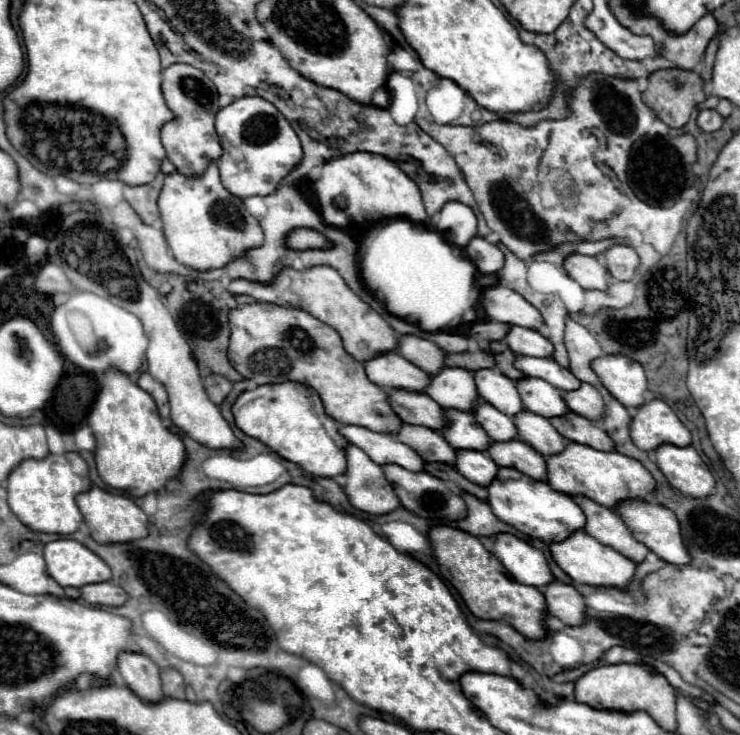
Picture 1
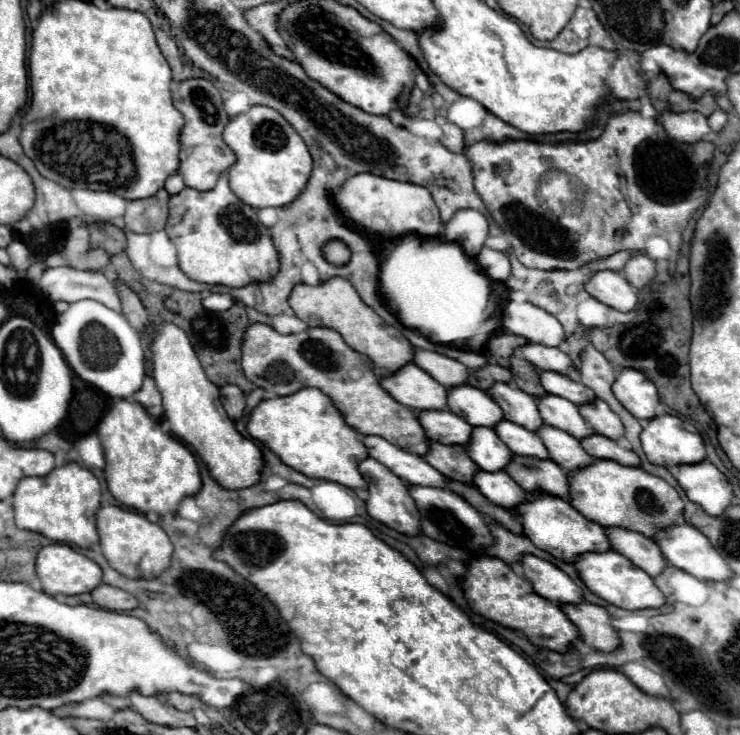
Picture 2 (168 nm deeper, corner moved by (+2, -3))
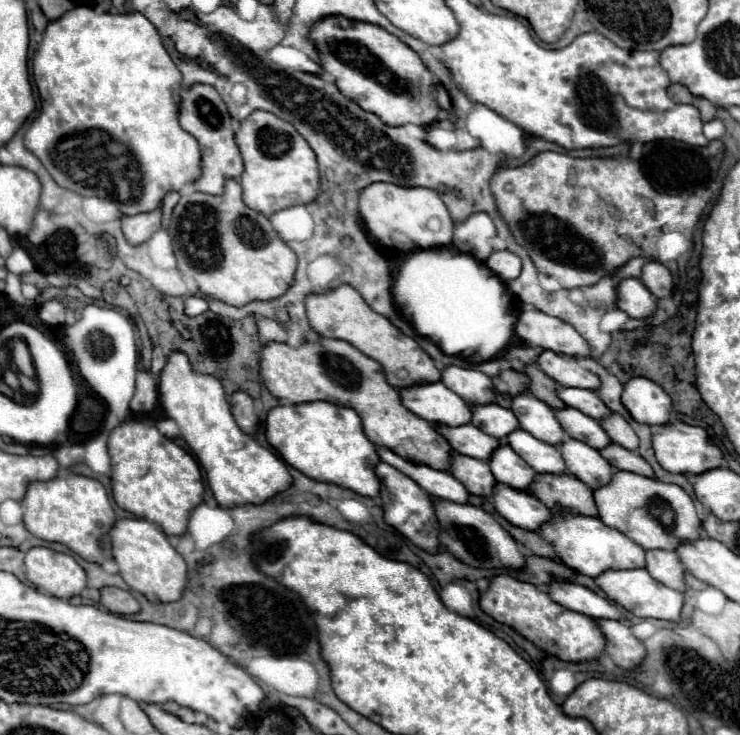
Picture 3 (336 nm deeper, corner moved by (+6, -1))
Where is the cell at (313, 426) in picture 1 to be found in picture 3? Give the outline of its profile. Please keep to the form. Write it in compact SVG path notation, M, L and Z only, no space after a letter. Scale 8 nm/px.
M326 401L274 407L266 419L266 439L288 465L310 479L334 483L364 497L380 495L380 481L374 471L380 457L376 445L364 435L362 419L354 409Z

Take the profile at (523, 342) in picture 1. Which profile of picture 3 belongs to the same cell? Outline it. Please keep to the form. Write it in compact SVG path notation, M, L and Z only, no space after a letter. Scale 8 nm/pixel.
M544 351L538 359L538 367L548 377L558 381L562 387L580 387L580 389L590 389L590 391L596 391L600 387L598 375L580 367L574 357L558 355L554 351Z

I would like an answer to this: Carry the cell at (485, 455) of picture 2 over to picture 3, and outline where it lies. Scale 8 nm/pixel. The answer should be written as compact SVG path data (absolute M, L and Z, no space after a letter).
M500 445L496 453L488 461L494 477L498 481L504 481L504 485L516 485L516 489L524 489L528 493L528 481L536 477L536 471L520 457L516 455L510 445Z

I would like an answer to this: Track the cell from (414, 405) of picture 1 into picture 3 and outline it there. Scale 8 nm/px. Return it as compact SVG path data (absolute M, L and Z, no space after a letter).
M438 425L436 429L450 441L454 451L482 461L488 461L488 457L492 457L492 453L504 443L502 439L488 437L474 425L462 425L462 427Z

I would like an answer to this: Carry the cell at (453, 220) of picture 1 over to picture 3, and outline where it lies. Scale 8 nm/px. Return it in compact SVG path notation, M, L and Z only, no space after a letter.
M474 213L464 223L456 225L454 245L466 255L472 255L478 261L486 261L494 253L494 247L490 245L494 237L496 227L492 219L486 213Z

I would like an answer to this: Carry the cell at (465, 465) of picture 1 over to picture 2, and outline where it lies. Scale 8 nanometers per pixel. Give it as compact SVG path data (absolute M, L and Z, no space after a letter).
M478 469L474 475L474 485L482 491L482 495L488 501L510 511L526 499L524 489L506 471L490 473L490 471Z

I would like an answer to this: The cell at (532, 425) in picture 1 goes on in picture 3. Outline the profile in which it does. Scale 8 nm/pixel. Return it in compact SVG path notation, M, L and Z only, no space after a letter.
M568 439L558 449L566 461L568 471L582 483L586 483L590 489L598 489L612 481L616 469L604 457L600 457L600 451L592 449L590 445L576 439Z

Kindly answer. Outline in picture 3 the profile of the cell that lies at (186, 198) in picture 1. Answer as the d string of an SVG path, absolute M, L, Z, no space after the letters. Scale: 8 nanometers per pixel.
M236 179L226 183L226 191L222 195L208 195L208 193L190 193L182 195L178 205L172 213L174 223L170 223L170 237L178 261L178 269L182 275L188 275L196 281L198 289L208 295L210 299L218 299L232 307L244 307L252 301L270 301L288 291L294 283L294 273L298 265L296 253L280 239L274 231L268 217L258 211L252 211L242 203L242 189Z

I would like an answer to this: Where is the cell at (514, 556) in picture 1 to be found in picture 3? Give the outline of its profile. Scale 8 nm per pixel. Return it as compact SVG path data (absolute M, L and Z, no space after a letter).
M554 581L550 583L548 589L550 589L550 597L570 611L582 613L590 619L616 619L620 623L626 621L626 615L618 605L610 603L608 599L596 595L594 591L582 585Z

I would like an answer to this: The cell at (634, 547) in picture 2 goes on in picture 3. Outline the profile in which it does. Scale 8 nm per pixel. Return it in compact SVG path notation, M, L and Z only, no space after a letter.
M658 549L648 551L646 569L656 581L668 585L670 589L676 589L676 591L686 589L686 581L684 581L686 569L674 551L658 551Z

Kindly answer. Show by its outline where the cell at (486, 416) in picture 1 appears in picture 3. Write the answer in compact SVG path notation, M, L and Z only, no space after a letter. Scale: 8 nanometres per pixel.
M512 431L508 445L538 473L568 473L558 447L532 437L528 431Z

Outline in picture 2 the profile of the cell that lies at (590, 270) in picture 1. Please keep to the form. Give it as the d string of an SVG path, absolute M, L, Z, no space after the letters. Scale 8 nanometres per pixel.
M596 271L586 279L584 289L600 303L618 311L630 311L638 301L636 289L622 277L620 271Z

